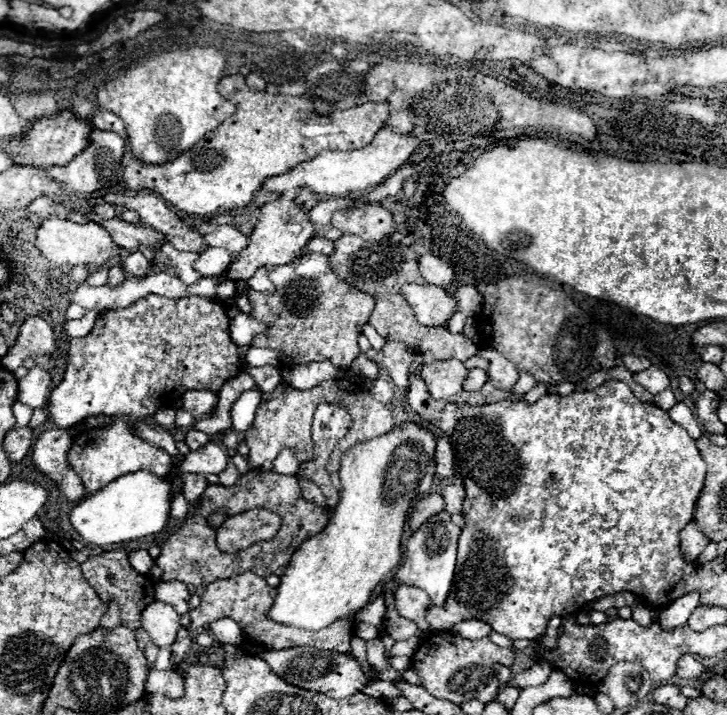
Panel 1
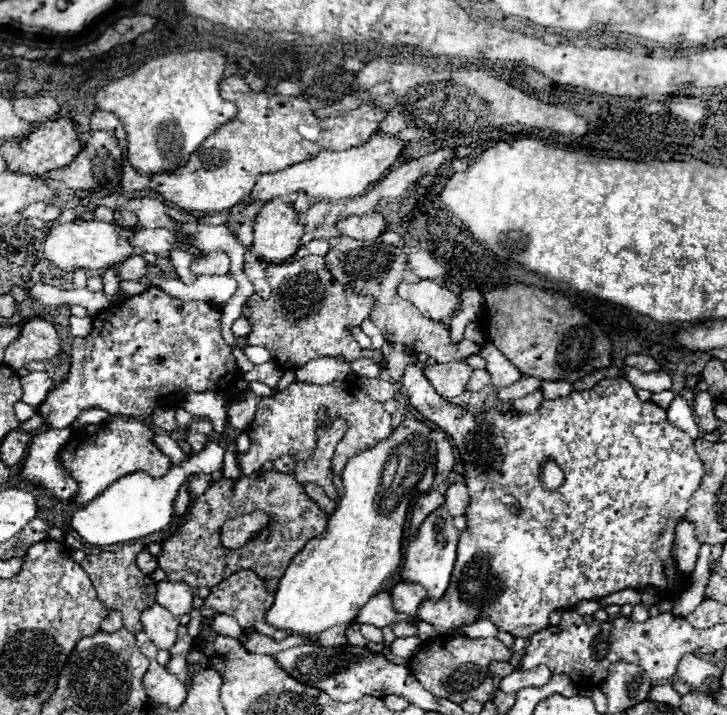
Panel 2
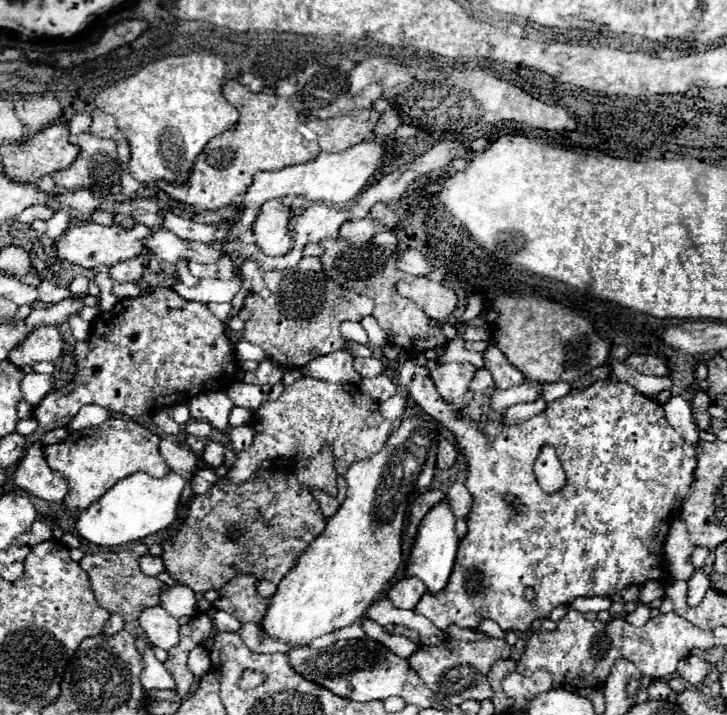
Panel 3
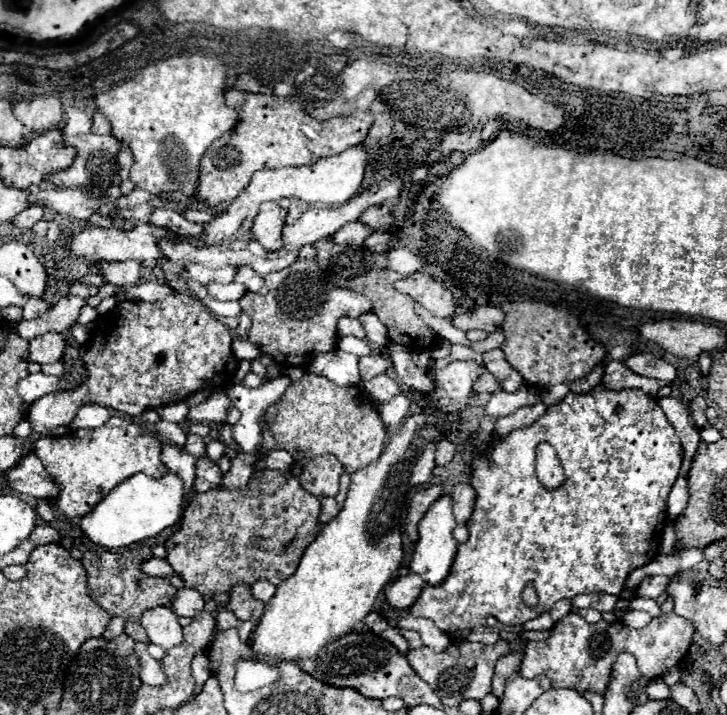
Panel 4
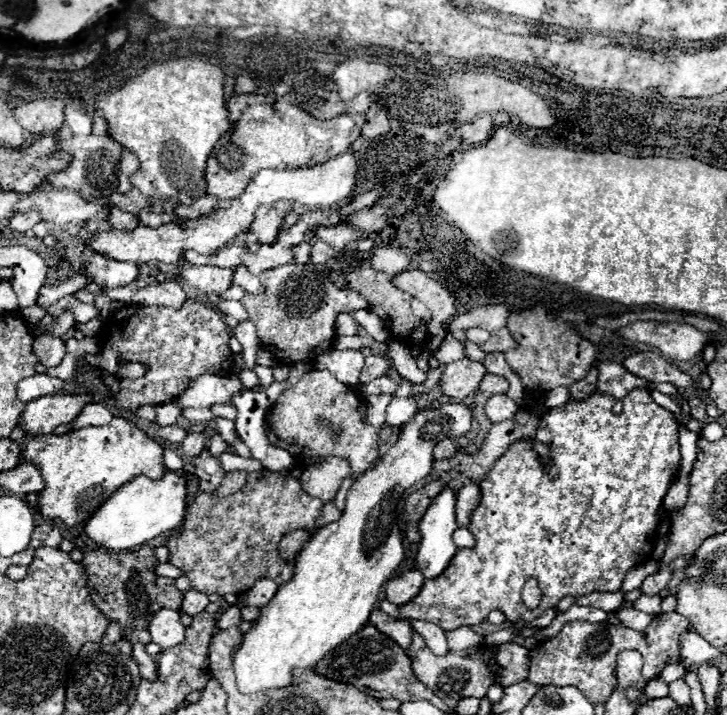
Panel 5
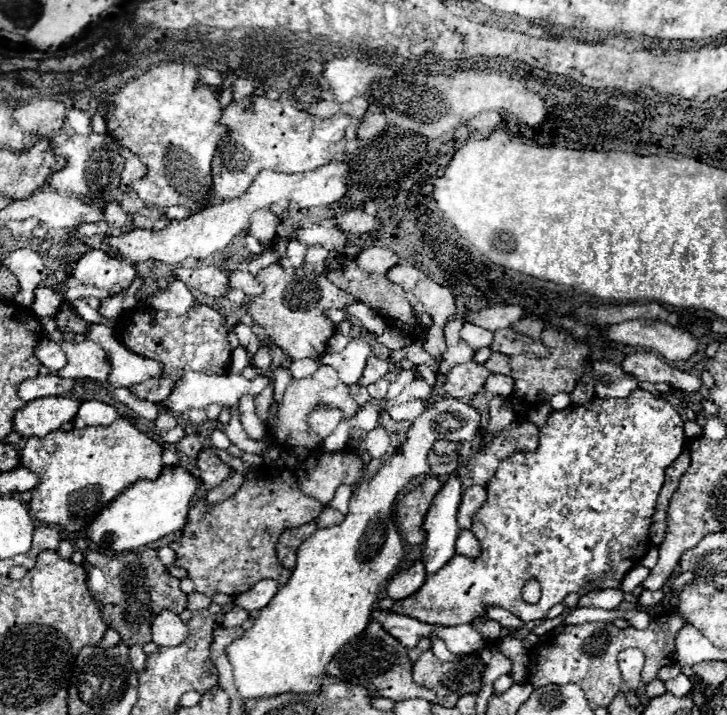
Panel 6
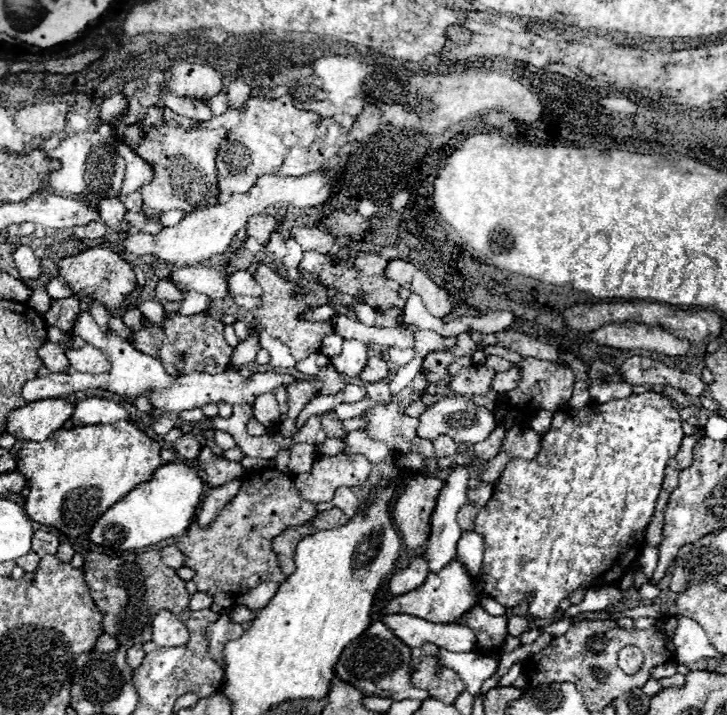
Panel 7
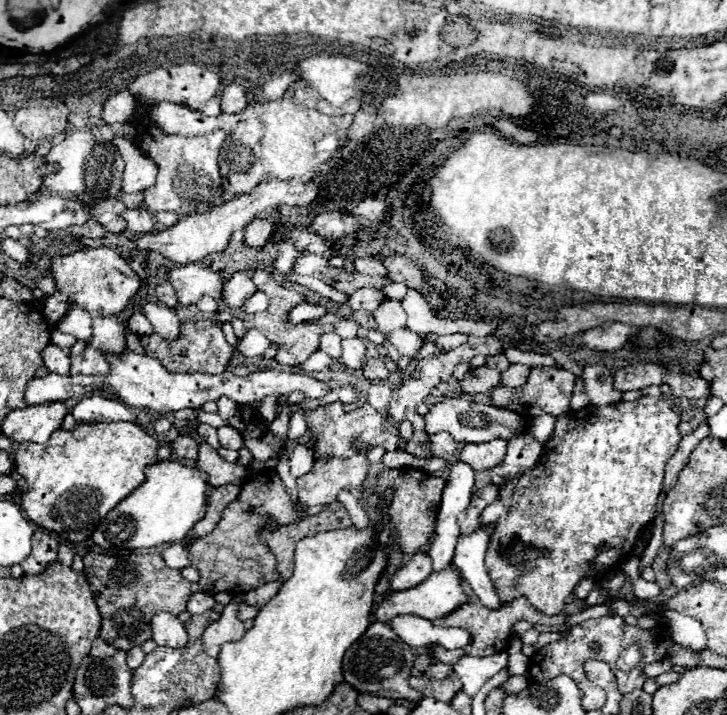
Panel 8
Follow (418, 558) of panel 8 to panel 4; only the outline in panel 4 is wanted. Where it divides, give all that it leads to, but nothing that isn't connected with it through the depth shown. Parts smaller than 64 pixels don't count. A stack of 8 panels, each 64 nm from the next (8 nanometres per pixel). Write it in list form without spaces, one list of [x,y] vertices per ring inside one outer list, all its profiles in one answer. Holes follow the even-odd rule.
[[[406,574],[406,576],[396,578],[390,584],[386,584],[386,588],[384,588],[386,602],[392,604],[394,608],[400,608],[400,610],[410,608],[410,604],[414,604],[414,600],[418,600],[422,588],[424,588],[422,576]]]

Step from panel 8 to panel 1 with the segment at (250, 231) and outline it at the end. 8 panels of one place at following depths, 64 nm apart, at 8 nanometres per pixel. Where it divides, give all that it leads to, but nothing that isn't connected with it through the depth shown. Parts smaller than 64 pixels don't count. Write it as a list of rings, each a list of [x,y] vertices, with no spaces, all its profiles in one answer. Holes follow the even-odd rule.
[[[278,198],[274,202],[268,202],[260,208],[258,214],[258,222],[254,224],[254,230],[250,234],[248,246],[240,252],[240,260],[232,262],[226,276],[230,280],[248,280],[256,268],[266,266],[266,268],[276,268],[276,266],[284,266],[290,264],[298,258],[300,250],[308,244],[308,240],[314,234],[314,226],[308,222],[306,212],[294,204],[294,200],[286,200],[286,198]]]

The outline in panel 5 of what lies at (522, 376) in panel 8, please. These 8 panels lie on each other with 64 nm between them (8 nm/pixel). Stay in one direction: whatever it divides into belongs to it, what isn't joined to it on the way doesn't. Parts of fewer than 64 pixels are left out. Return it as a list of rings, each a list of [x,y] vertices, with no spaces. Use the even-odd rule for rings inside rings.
[[[486,374],[480,386],[482,392],[490,392],[490,394],[506,394],[508,388],[510,388],[508,380],[502,380],[502,376],[494,376],[494,374]]]

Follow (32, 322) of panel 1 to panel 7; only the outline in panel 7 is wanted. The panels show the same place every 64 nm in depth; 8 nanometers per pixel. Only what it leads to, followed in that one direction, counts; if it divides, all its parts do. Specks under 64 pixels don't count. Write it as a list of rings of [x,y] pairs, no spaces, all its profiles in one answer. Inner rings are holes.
[[[46,342],[46,344],[38,350],[38,356],[42,358],[44,366],[46,366],[50,372],[66,372],[66,370],[68,370],[68,358],[66,358],[66,354],[64,354],[64,348],[58,346],[58,344]]]

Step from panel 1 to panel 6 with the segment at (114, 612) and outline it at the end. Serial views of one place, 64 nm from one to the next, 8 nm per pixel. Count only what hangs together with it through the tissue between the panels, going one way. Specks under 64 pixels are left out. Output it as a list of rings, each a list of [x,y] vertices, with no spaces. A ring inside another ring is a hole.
[[[106,630],[104,632],[104,636],[102,636],[102,640],[96,644],[98,648],[114,648],[114,646],[118,646],[120,644],[120,636],[118,636],[118,632],[116,630]]]

